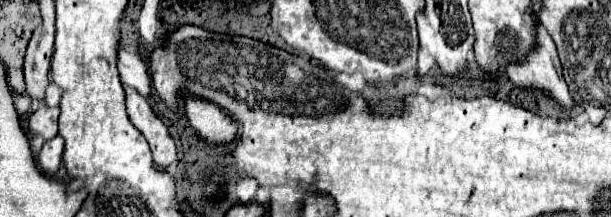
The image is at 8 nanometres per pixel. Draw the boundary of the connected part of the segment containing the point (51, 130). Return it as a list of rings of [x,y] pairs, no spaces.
[[[41,104],[41,108],[29,120],[29,130],[35,134],[41,134],[45,140],[51,140],[57,136],[57,116],[59,116],[57,106],[49,108]]]

